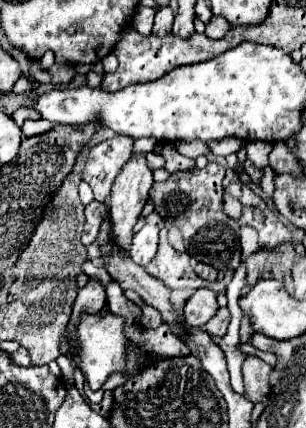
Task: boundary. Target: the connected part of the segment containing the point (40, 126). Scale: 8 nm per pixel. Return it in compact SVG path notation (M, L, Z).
M28 118L28 120L24 120L24 124L22 124L22 132L24 132L24 136L34 136L34 134L40 134L40 132L46 132L46 130L50 130L52 128L52 122L48 122L48 120L32 120L32 118Z

